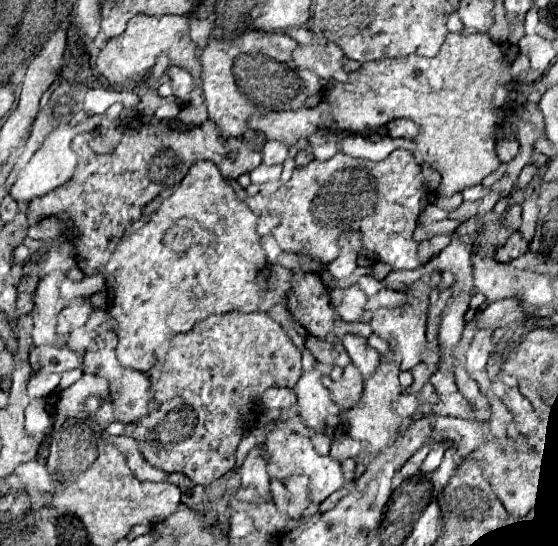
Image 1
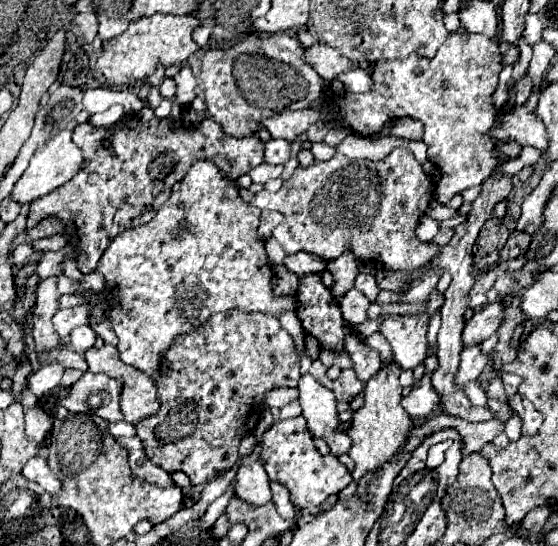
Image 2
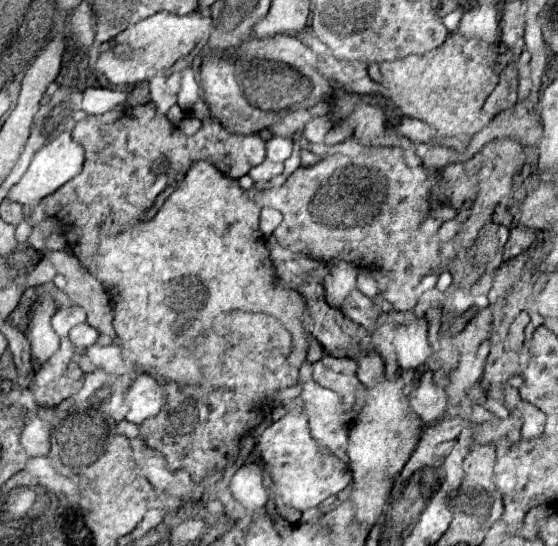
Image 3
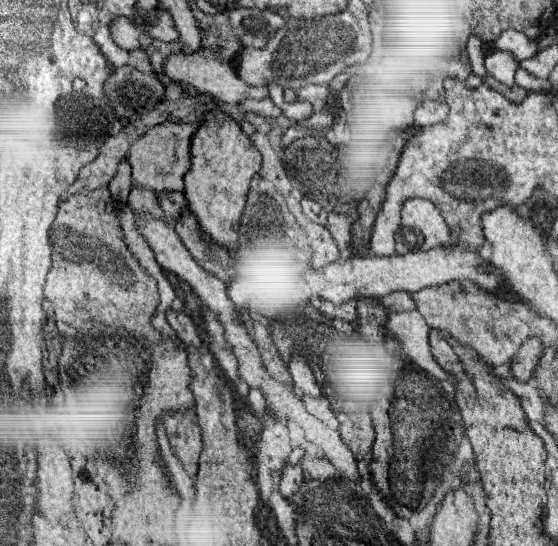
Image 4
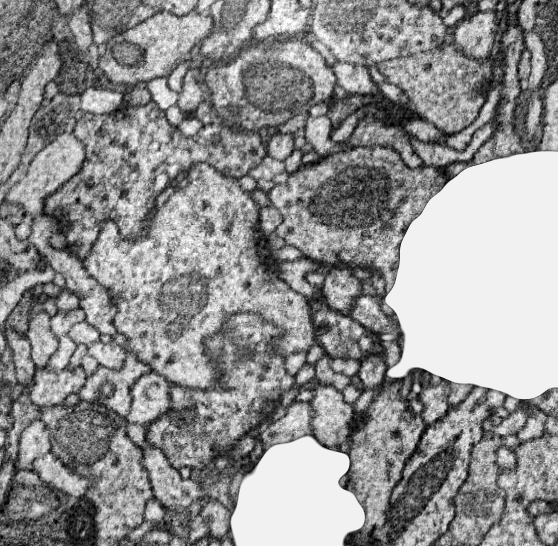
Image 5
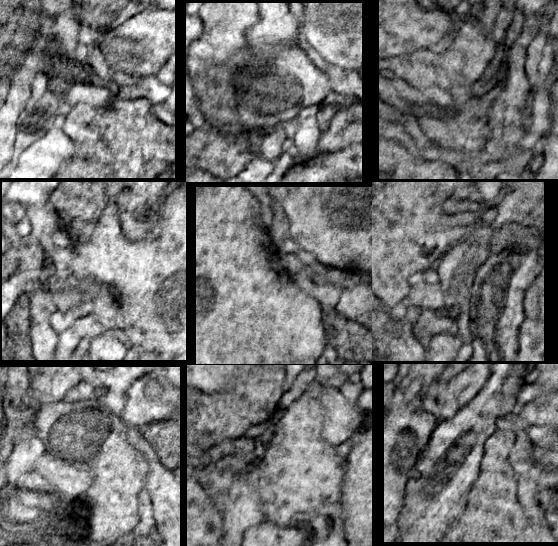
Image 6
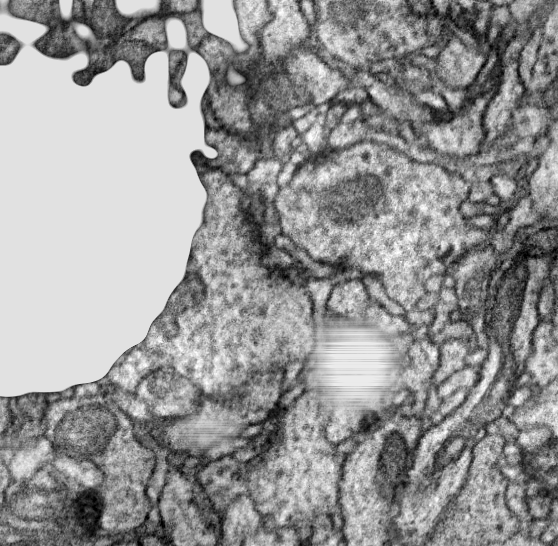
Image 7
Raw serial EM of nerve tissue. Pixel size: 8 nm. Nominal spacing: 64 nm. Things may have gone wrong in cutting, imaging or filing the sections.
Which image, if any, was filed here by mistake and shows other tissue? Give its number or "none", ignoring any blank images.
4

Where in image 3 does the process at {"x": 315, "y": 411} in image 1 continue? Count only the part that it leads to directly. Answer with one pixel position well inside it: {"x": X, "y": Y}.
{"x": 324, "y": 408}

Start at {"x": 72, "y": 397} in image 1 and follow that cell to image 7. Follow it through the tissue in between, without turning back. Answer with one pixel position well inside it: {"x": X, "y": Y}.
{"x": 140, "y": 362}

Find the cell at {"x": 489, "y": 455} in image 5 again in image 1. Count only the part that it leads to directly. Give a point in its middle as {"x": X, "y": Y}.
{"x": 471, "y": 515}

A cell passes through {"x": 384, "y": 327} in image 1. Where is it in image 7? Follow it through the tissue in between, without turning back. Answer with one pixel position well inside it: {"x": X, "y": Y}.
{"x": 418, "y": 379}

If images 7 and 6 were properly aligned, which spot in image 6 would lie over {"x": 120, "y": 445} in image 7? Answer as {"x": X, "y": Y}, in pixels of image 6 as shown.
{"x": 113, "y": 448}

